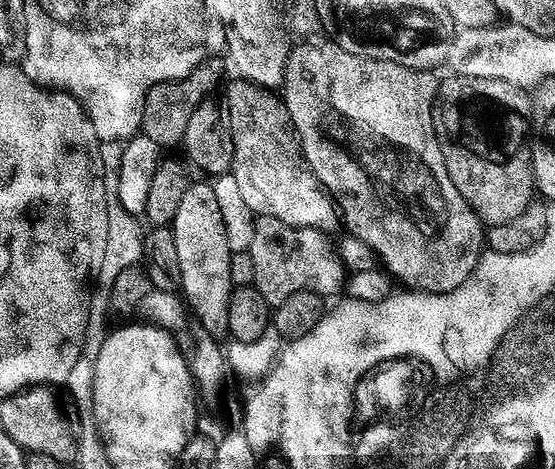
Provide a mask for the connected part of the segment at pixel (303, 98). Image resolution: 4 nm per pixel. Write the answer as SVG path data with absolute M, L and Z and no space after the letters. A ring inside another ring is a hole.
M333 41L302 43L291 46L280 88L302 157L334 200L346 231L366 242L397 282L431 293L459 287L473 274L484 247L484 224L452 185L432 130L432 108L440 82L434 75L433 70L417 71L396 65L396 61L348 53Z

